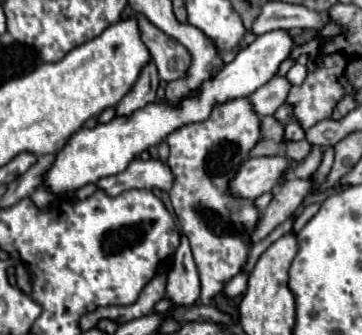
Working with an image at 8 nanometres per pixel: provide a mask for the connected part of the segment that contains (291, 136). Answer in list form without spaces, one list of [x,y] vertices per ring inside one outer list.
[[[290,119],[284,129],[284,141],[288,143],[288,141],[298,141],[298,139],[304,139],[304,129],[294,119]]]

